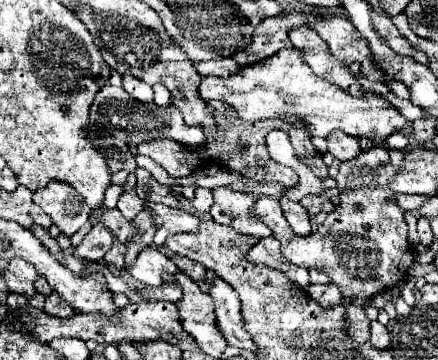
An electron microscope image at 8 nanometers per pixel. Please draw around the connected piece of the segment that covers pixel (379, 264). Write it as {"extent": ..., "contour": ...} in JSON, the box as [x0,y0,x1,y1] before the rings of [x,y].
{"extent":[250,146,414,344],"contour":[[[374,146],[354,160],[342,162],[336,176],[342,202],[312,236],[294,234],[274,196],[262,196],[256,200],[254,208],[250,208],[250,216],[262,220],[272,230],[272,236],[282,244],[282,252],[292,264],[326,272],[330,284],[336,284],[342,290],[342,306],[346,308],[350,322],[348,330],[358,344],[370,340],[370,318],[362,312],[362,302],[398,286],[414,264],[414,252],[408,252],[406,210],[398,208],[396,192],[390,188],[390,180],[396,174],[398,168],[392,164],[390,150],[384,146]]]}

